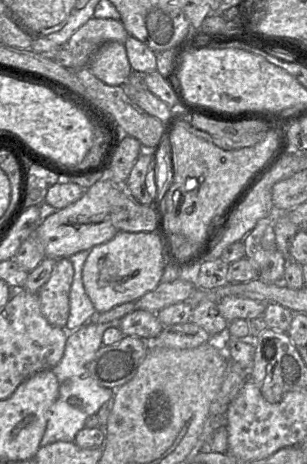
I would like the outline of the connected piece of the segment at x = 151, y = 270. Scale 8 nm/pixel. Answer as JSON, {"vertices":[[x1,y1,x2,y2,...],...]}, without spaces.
{"vertices":[[119,231,111,240,89,250,82,269,85,292,97,313,135,302,161,282,167,266,158,236,152,232]]}

